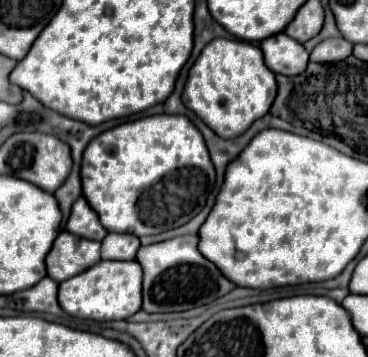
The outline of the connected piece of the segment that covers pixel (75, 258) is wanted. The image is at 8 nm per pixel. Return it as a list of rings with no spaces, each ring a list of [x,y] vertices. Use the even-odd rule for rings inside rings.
[[[61,231],[45,257],[47,275],[61,283],[95,265],[101,259],[101,243]]]

